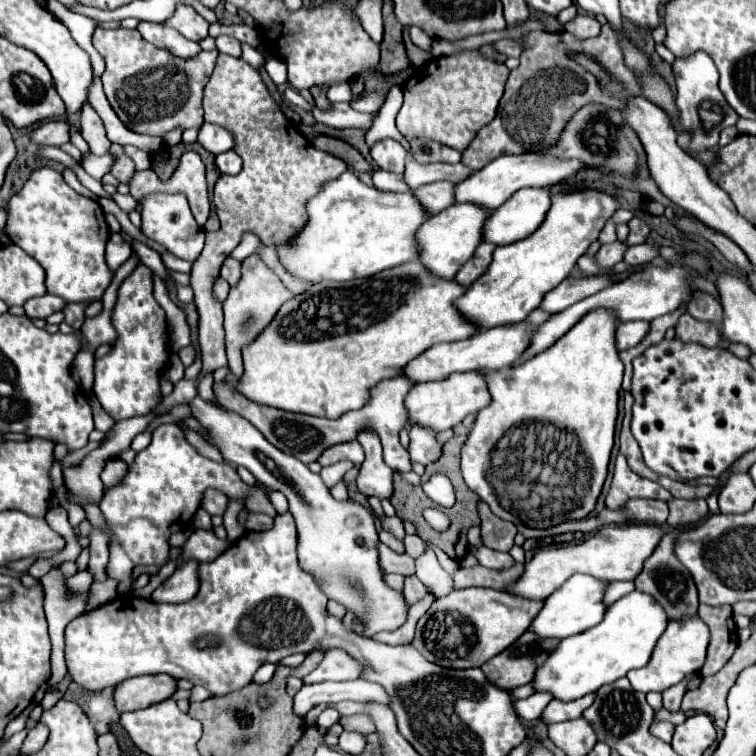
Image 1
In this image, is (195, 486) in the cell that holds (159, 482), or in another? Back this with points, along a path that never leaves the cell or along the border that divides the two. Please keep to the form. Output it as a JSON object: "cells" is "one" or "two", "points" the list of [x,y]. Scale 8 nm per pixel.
{"cells":"one","points":[[167,469],[175,482]]}

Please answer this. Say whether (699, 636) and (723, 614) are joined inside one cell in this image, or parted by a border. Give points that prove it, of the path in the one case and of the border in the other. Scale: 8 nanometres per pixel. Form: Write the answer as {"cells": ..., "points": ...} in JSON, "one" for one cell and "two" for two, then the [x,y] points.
{"cells":"two","points":[[698,616],[708,625],[710,630],[706,662],[698,675]]}

